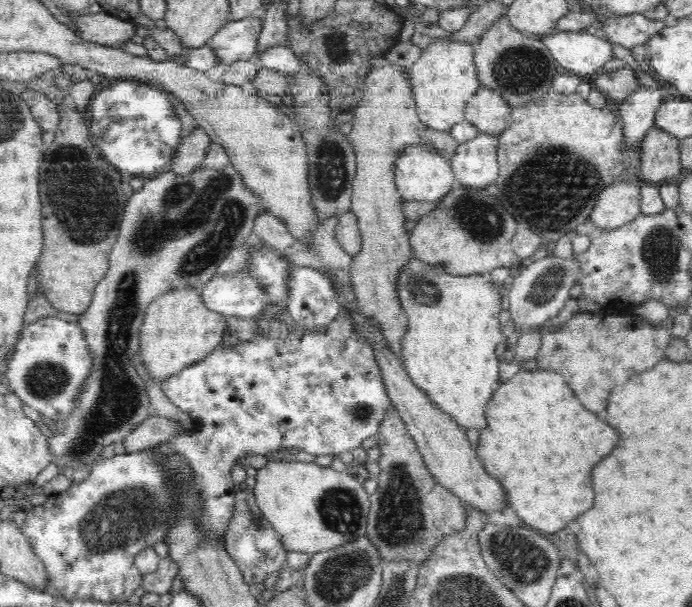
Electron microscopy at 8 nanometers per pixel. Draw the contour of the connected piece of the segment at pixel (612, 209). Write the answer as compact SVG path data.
M621 179L607 186L599 195L596 206L590 213L593 224L604 229L620 228L628 221L640 216L640 188L643 182L636 184Z

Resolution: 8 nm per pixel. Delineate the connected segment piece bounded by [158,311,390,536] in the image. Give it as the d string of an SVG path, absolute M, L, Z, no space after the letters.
M340 311L338 315L336 315L332 322L328 325L326 325L324 328L316 328L316 331L310 332L306 331L304 329L304 326L302 324L294 324L292 326L292 332L290 332L290 336L288 338L264 338L264 336L254 336L252 339L248 339L247 341L242 340L236 340L232 343L229 343L227 345L220 344L216 348L214 348L212 351L208 352L208 356L204 357L204 360L196 361L196 364L189 365L188 368L184 368L184 370L180 370L180 372L174 374L174 376L168 377L165 381L161 382L162 390L164 391L164 394L172 401L172 404L175 404L180 410L188 413L190 417L194 420L194 425L192 428L187 428L182 432L180 435L176 434L174 438L172 439L172 442L165 442L158 448L158 451L160 453L169 453L170 451L180 451L182 453L182 456L184 456L184 463L188 463L188 465L192 465L194 467L194 471L196 471L196 485L202 489L202 499L205 500L205 513L204 518L202 518L202 523L204 523L204 527L212 527L212 529L216 529L216 531L220 531L220 533L227 533L227 528L230 522L230 519L234 517L234 508L236 508L236 490L238 489L234 485L231 485L230 478L231 478L231 470L232 466L234 466L234 463L237 463L242 456L251 455L251 454L260 454L260 455L267 455L269 452L276 452L276 450L279 449L288 449L288 448L299 448L299 450L304 450L304 452L307 452L308 454L312 454L315 457L320 454L328 454L330 456L339 455L341 452L351 452L351 450L356 447L360 447L362 442L366 440L366 438L376 438L377 434L379 433L379 428L381 425L381 422L383 421L384 416L388 414L388 404L390 404L390 399L386 396L385 390L384 390L384 383L382 383L381 379L381 370L377 367L377 360L372 353L372 347L368 345L368 342L366 339L364 339L364 336L359 336L359 328L356 328L356 323L354 321L359 320L350 320L348 319L348 316L345 316L345 313L343 311Z

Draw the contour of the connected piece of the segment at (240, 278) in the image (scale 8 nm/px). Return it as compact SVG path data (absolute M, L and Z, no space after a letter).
M242 271L215 275L202 287L205 306L226 317L258 317L269 302L261 284Z

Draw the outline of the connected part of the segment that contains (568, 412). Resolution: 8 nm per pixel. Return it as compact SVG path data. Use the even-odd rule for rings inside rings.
M534 370L534 372L518 371L518 374L498 384L498 388L494 390L493 395L489 398L486 408L486 428L479 431L478 446L475 451L478 458L483 462L485 471L496 477L503 484L507 492L507 500L509 501L508 507L512 507L515 510L519 518L522 519L522 524L538 530L542 534L552 534L558 532L558 530L562 530L576 516L580 516L580 512L586 512L588 508L592 508L594 490L592 490L592 484L590 484L590 476L592 476L590 470L596 466L596 460L600 460L600 456L604 456L604 452L610 452L612 444L616 444L616 440L620 440L620 432L616 428L608 426L606 422L602 422L594 412L586 410L582 406L582 401L576 397L570 385L564 380L564 376L560 375L559 372L551 370Z

